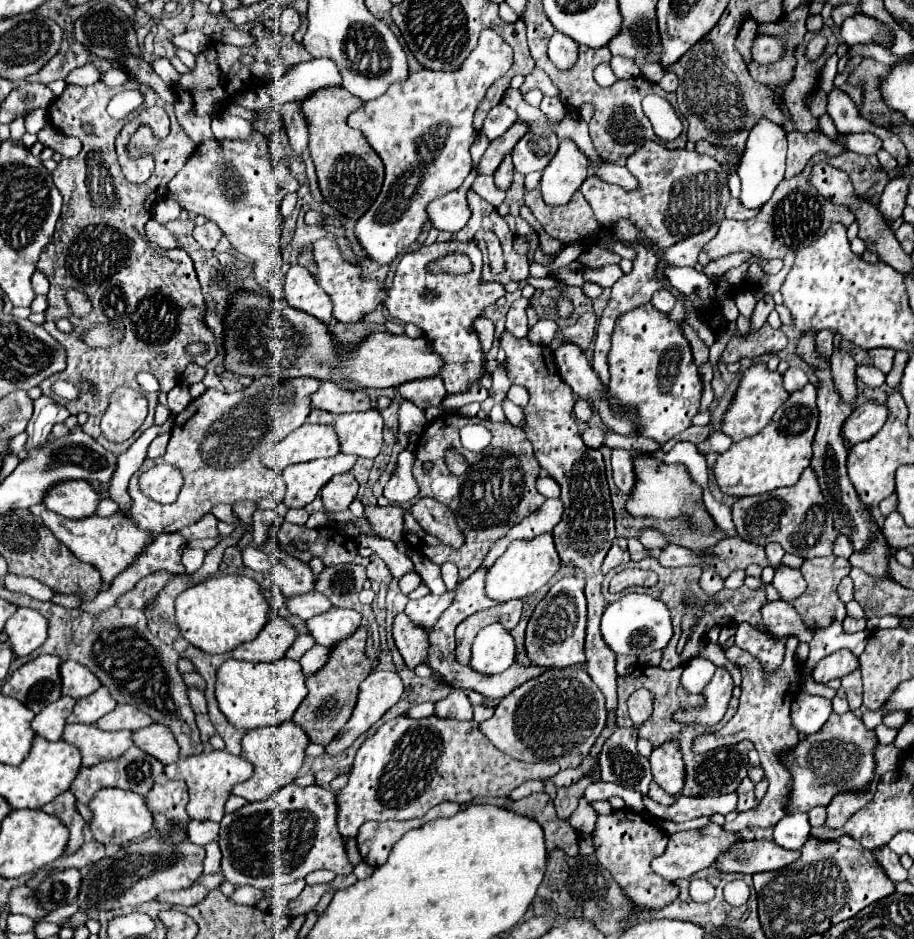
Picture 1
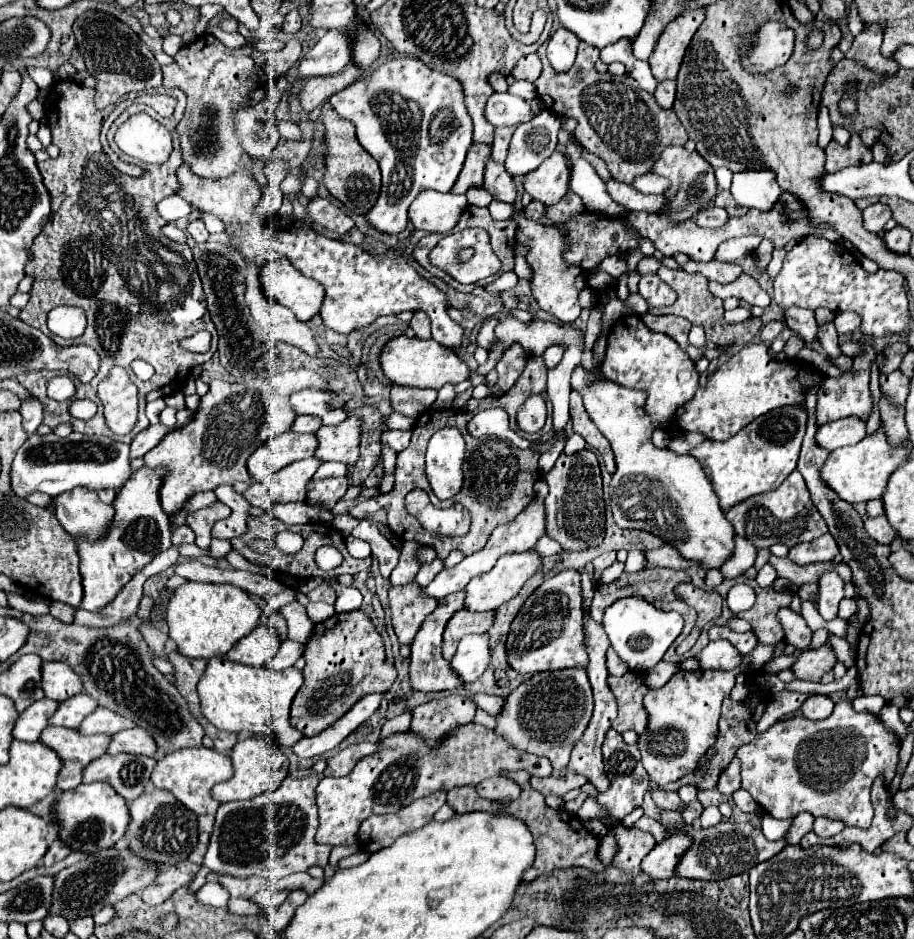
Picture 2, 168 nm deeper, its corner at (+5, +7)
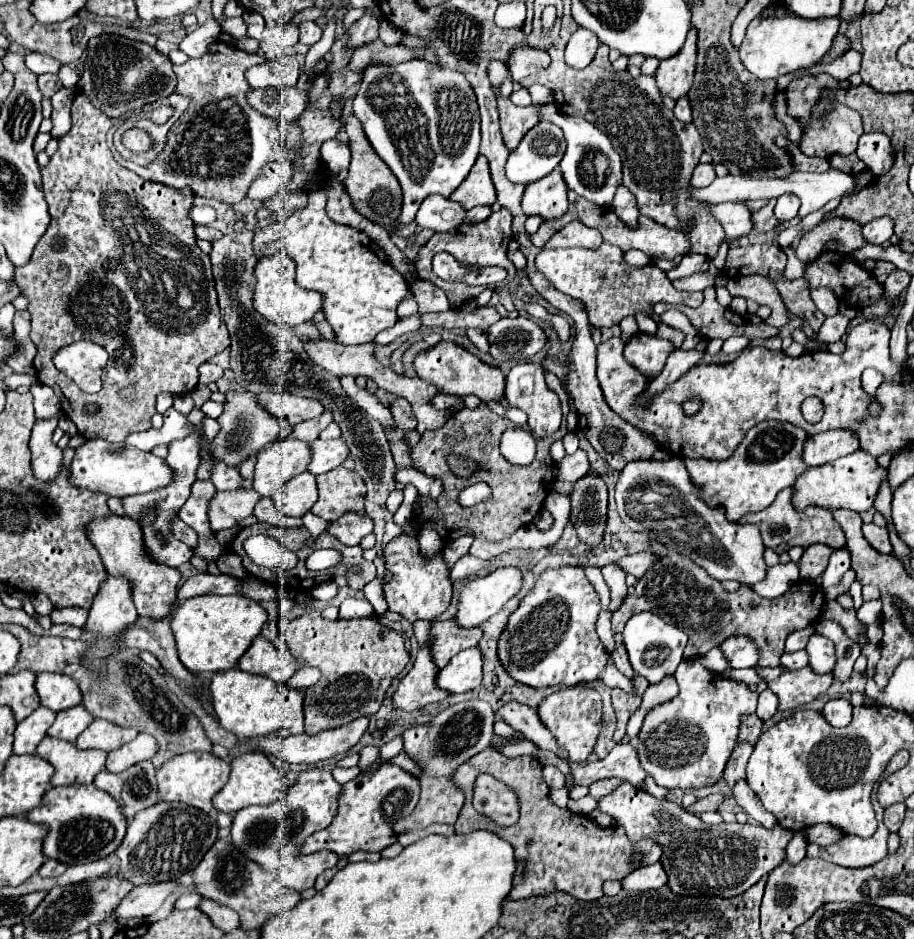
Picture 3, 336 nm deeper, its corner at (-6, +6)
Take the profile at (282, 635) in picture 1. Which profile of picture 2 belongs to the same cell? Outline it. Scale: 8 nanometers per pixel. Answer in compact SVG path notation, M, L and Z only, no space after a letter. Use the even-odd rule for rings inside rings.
M258 625L248 637L242 637L228 653L226 659L244 665L264 665L276 655L280 647L280 637L274 627Z

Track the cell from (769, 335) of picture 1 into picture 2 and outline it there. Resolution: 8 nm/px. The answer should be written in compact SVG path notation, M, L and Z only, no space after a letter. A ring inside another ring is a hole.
M660 267L658 269L658 277L668 283L676 293L678 293L678 299L676 303L663 307L650 307L648 312L654 315L666 315L666 313L672 313L672 315L678 315L678 317L684 317L688 319L692 325L700 325L704 327L706 331L706 339L716 343L718 347L724 347L728 343L736 343L738 347L740 345L746 345L748 341L752 341L758 331L760 331L760 317L753 317L749 320L742 322L741 324L730 324L724 321L724 307L722 307L722 299L714 297L708 289L708 279L702 275L702 273L686 273L686 271L674 271L674 269L668 269L668 267Z

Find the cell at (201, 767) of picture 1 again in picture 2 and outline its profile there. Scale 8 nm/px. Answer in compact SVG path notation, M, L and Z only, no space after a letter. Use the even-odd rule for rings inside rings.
M194 747L194 749L178 749L160 759L152 771L152 783L160 789L168 789L174 793L178 801L182 801L196 815L216 815L220 803L212 797L212 787L220 781L228 781L232 777L232 761L228 755L218 753L216 749Z

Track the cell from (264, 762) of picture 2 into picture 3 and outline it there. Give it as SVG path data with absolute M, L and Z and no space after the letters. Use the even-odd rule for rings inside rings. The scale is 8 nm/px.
M247 752L237 756L231 762L231 776L225 788L213 796L213 808L217 812L235 814L245 806L267 806L275 800L281 800L287 792L287 780L279 774L279 770L271 764L271 760L259 752Z

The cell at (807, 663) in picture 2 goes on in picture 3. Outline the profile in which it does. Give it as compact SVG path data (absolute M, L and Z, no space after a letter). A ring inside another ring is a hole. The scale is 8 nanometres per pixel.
M805 666L801 670L787 670L777 680L771 680L767 688L779 698L777 712L789 712L803 704L813 702L821 696L833 682L833 676L811 674L811 668Z

